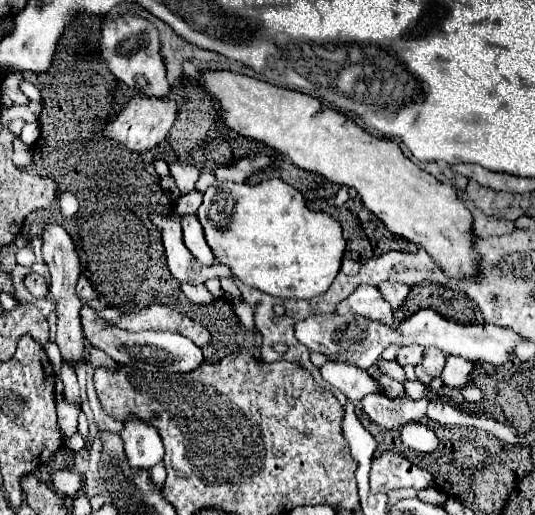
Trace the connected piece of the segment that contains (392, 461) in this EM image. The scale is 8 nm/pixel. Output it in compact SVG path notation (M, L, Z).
M397 449L385 451L381 457L373 459L369 475L369 487L374 493L388 494L394 489L408 487L422 490L435 485L431 473L419 469Z

